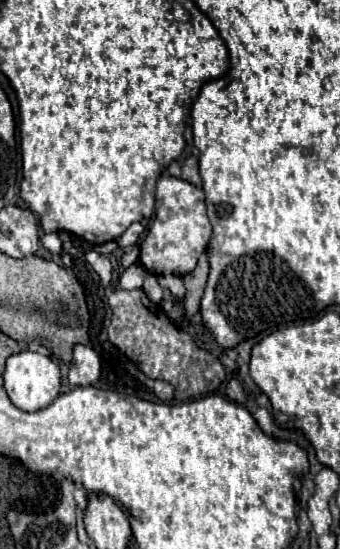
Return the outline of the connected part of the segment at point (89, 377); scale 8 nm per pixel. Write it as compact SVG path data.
M84 344L72 346L72 364L68 372L68 380L72 386L90 386L100 378L100 356Z

